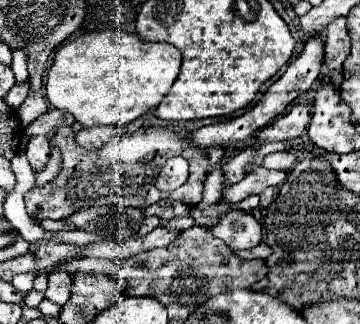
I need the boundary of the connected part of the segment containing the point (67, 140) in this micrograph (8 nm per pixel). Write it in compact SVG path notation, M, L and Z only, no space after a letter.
M61 126L49 138L51 146L61 150L61 170L55 180L45 186L35 186L27 192L27 212L31 218L51 218L63 220L71 212L89 206L135 206L147 208L157 200L169 196L155 186L157 172L163 168L163 162L173 156L183 156L189 162L189 178L187 182L175 190L175 198L197 206L201 202L205 176L215 170L223 160L223 148L199 148L185 140L185 130L169 130L169 128L141 128L135 134L125 134L121 138L111 140L103 150L87 152L79 144L75 144L75 132L69 126Z

